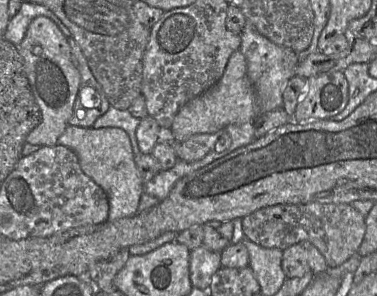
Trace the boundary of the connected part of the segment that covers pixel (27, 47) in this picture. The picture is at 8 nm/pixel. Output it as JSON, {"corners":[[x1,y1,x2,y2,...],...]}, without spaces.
{"corners":[[38,16,27,28,26,35,17,46,24,70,41,111,41,122,28,134,26,143,38,146,55,146,69,125,73,106,80,87,80,72,68,40,49,18]]}

